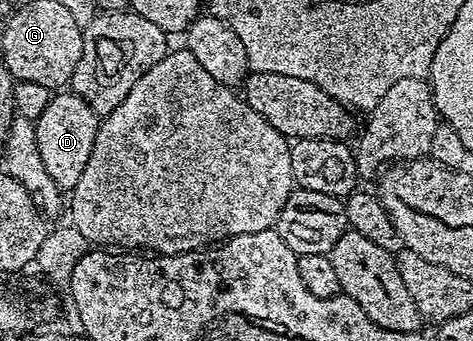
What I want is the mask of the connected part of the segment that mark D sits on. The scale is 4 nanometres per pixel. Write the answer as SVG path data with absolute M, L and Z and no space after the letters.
M57 92L50 97L47 108L43 108L43 116L37 118L35 125L39 153L48 175L60 191L72 192L79 184L79 176L83 176L83 168L87 168L87 160L91 160L99 116L78 94Z

